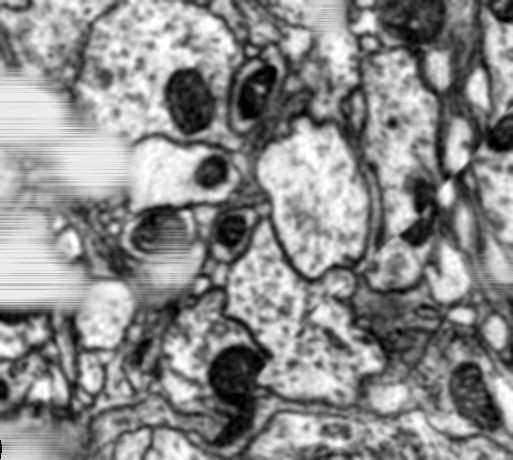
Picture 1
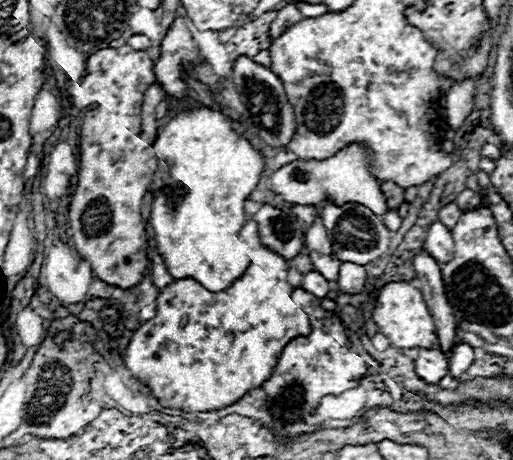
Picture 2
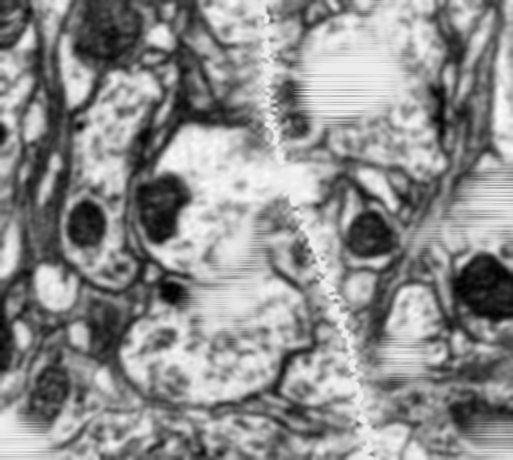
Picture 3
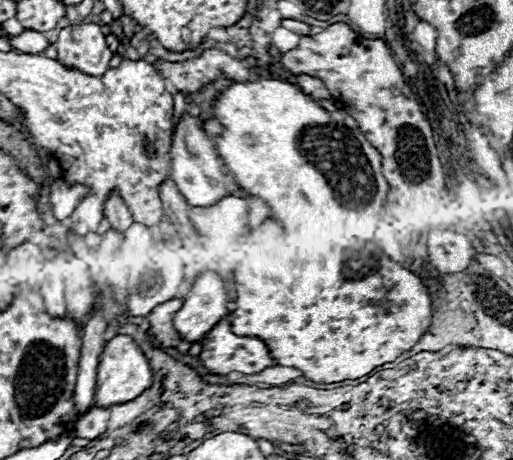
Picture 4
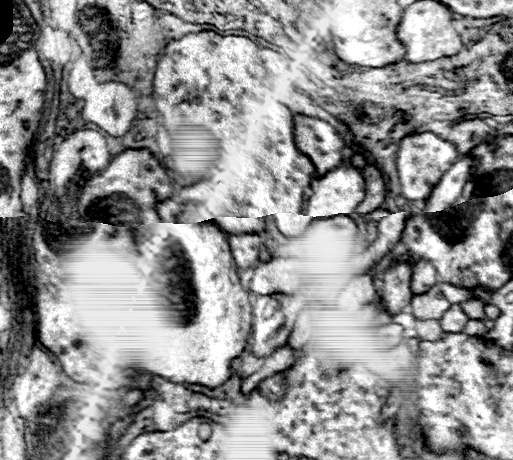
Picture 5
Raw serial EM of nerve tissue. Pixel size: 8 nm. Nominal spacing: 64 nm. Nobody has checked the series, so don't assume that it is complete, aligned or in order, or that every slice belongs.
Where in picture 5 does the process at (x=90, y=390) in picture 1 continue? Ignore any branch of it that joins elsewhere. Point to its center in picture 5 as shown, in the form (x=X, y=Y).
(x=467, y=133)

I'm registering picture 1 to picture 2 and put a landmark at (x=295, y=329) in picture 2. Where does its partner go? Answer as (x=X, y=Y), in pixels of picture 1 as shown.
(x=238, y=311)

